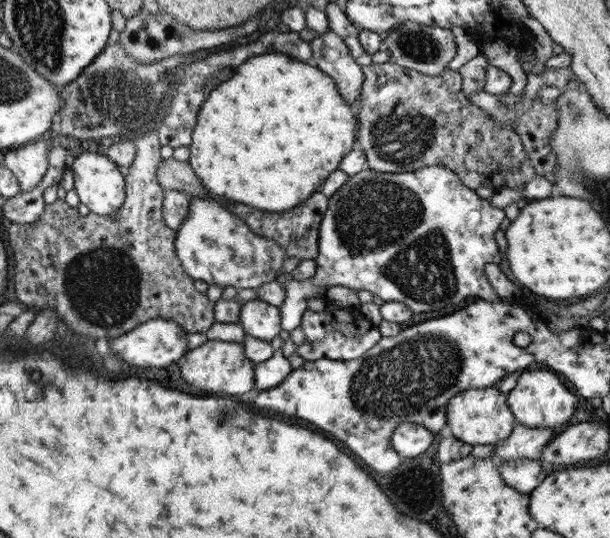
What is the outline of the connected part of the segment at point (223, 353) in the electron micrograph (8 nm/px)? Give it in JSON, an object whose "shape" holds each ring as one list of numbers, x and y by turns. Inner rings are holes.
{"shape":[[208,340,205,344,186,351,179,362,181,378,207,395,238,394,246,397,252,391,255,364,245,356,243,349,243,345,238,342]]}

